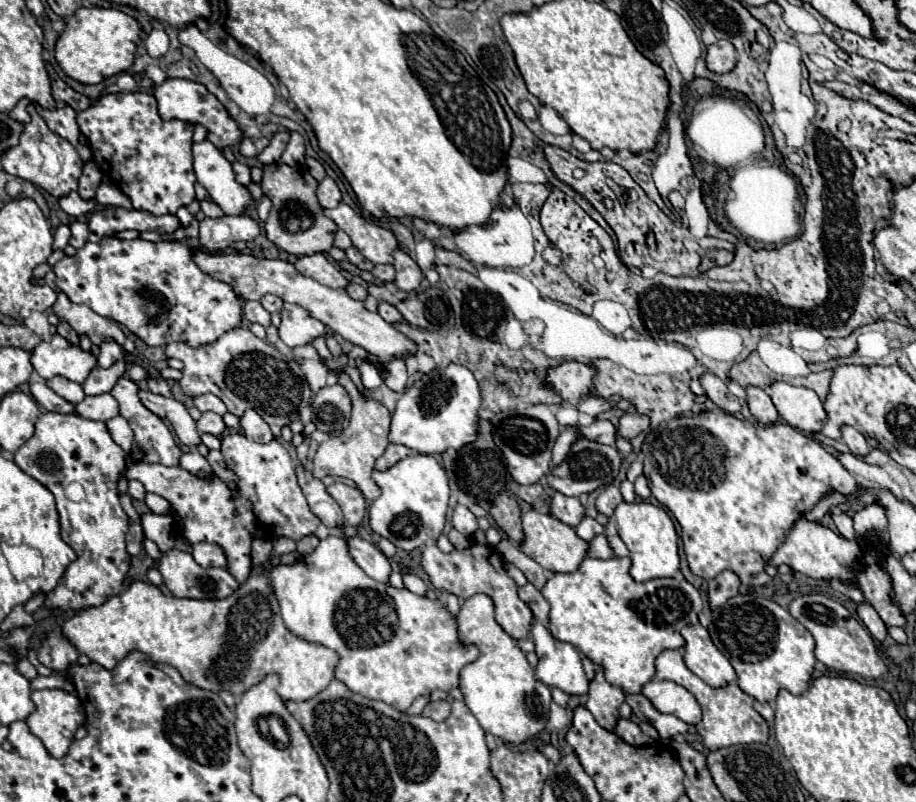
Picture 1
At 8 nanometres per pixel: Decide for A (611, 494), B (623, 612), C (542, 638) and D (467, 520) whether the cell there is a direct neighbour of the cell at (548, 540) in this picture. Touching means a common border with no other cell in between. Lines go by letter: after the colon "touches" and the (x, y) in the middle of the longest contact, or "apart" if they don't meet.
A: apart
B: touches (574, 570)
C: apart
D: apart

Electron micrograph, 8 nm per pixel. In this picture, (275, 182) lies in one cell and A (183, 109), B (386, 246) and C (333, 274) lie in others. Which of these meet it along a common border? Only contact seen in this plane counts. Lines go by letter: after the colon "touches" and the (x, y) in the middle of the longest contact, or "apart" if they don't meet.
A: apart
B: touches (330, 218)
C: touches (313, 253)

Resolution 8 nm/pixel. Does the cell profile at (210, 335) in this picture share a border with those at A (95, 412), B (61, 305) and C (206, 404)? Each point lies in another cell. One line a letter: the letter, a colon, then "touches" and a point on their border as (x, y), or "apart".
A: apart
B: touches (93, 310)
C: apart

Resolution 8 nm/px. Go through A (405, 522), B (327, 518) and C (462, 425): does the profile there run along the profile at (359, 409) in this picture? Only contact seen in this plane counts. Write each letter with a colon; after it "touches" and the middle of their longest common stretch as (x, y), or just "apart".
A: touches (377, 486)
B: touches (315, 476)
C: touches (389, 429)

